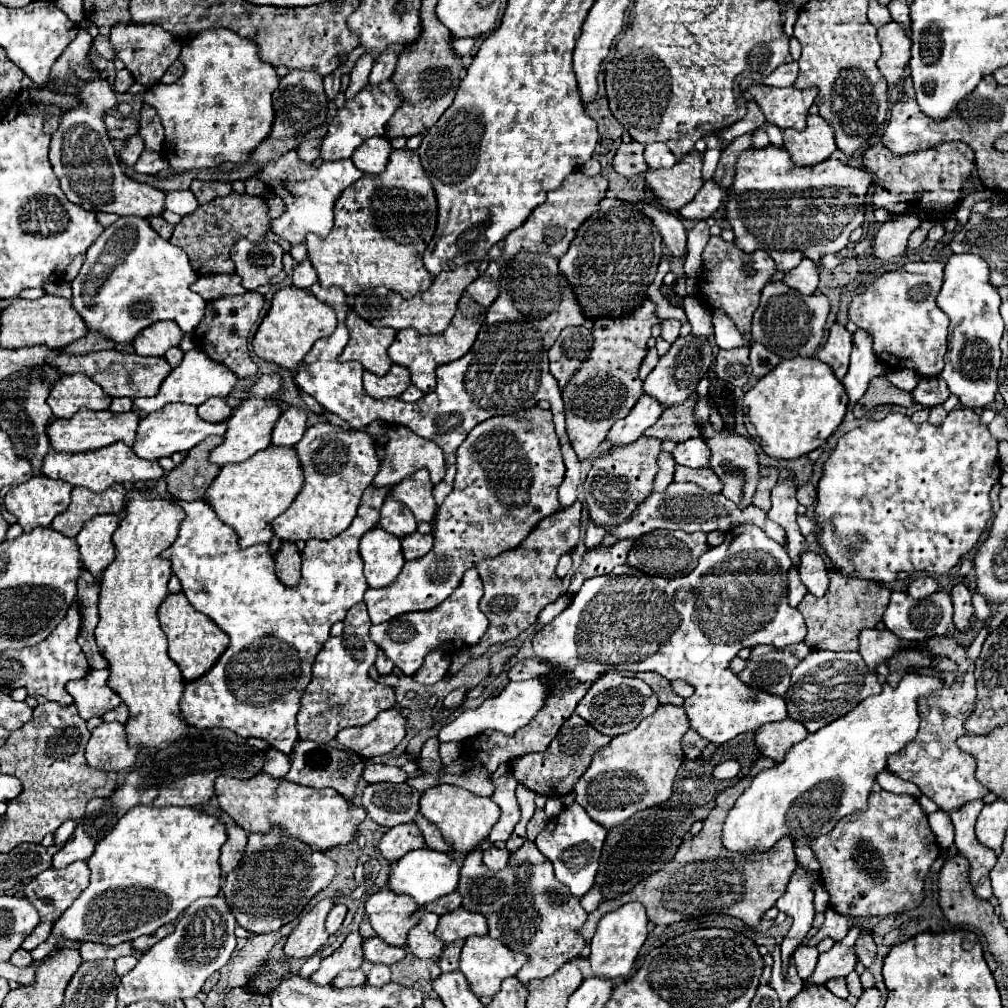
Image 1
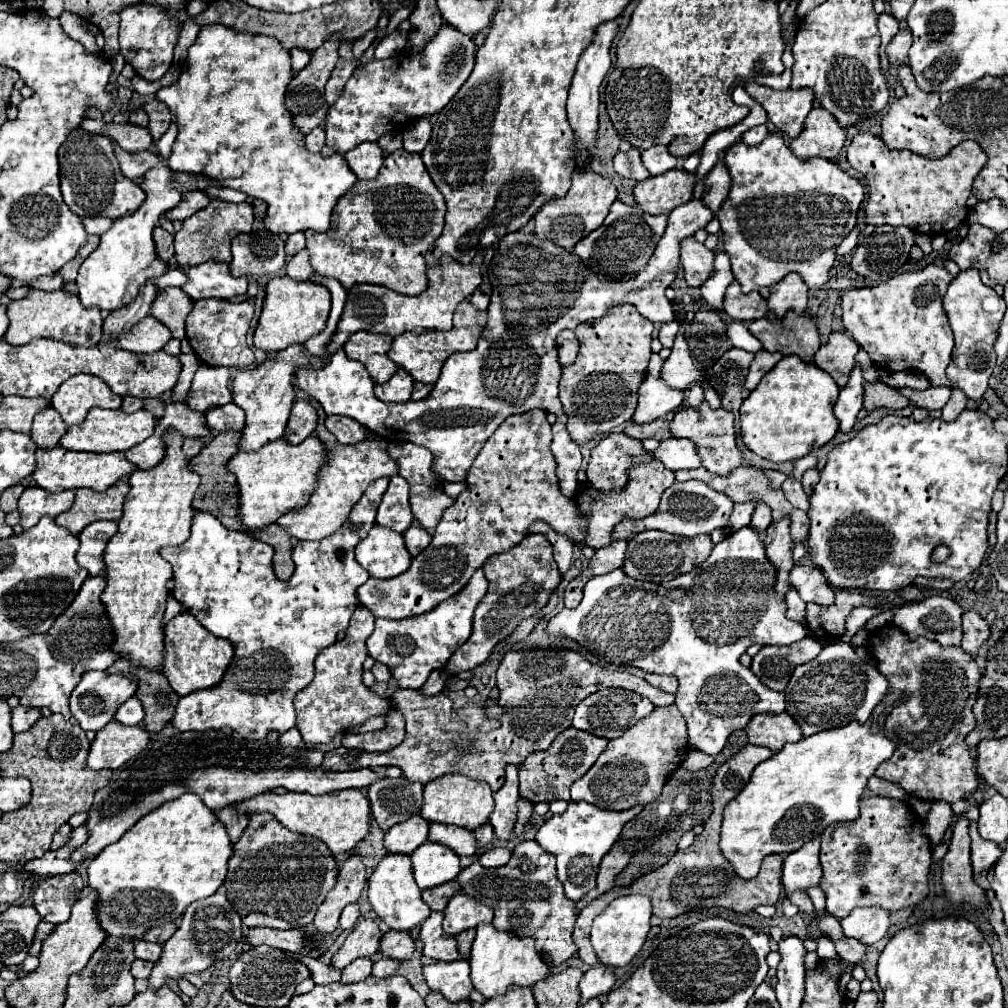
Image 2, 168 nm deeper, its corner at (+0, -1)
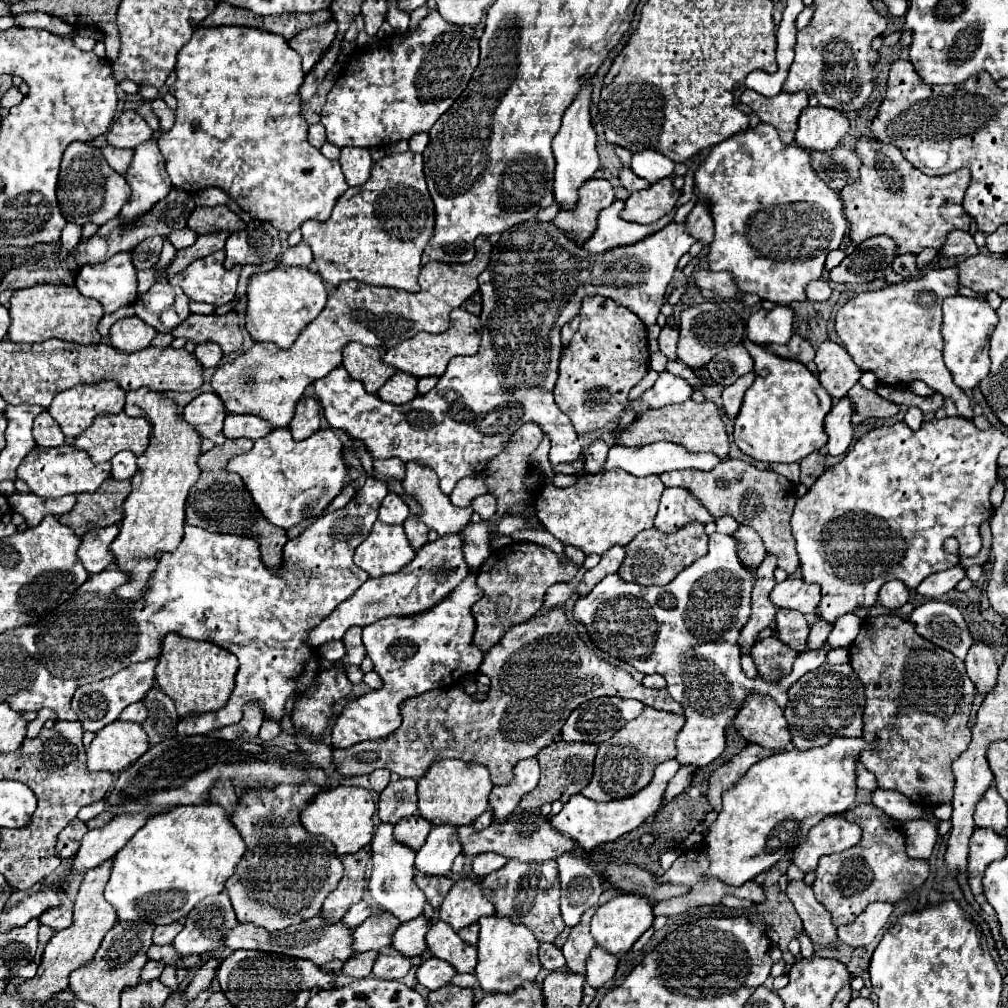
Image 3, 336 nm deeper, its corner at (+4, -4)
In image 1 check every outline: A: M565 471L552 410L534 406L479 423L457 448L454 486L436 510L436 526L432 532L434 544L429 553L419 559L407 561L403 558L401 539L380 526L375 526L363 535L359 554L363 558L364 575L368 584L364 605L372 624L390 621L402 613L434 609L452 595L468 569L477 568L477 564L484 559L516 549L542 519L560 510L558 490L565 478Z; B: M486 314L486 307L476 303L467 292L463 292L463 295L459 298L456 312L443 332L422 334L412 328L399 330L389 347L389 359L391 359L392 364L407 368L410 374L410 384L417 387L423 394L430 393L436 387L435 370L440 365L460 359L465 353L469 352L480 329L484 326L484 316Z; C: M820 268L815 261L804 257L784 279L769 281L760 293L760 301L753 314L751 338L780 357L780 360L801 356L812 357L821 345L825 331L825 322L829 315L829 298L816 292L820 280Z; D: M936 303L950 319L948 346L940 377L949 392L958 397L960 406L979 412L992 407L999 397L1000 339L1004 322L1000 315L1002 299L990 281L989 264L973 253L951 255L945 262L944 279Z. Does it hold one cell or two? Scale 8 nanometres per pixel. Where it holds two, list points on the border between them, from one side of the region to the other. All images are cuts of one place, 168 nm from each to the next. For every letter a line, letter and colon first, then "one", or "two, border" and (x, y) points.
A: two, border (405, 559), (401, 570), (390, 584), (382, 588), (368, 587)
B: one
C: two, border (782, 279), (789, 287), (805, 294), (816, 292)
D: one

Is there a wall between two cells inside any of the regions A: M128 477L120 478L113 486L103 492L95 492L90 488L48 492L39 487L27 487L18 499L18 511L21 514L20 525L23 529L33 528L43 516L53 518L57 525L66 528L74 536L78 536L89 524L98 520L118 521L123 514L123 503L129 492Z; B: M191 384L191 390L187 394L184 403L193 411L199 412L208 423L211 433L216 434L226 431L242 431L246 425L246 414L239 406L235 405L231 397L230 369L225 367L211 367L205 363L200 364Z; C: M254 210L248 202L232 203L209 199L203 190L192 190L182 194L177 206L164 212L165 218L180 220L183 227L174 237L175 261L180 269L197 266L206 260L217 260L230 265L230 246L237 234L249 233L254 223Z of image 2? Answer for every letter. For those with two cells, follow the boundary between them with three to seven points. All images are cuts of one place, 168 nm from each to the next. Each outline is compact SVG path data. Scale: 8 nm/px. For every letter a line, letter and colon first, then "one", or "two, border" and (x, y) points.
A: two, border (76, 491), (70, 506), (54, 519)
B: two, border (232, 401), (211, 409), (205, 417)
C: two, border (210, 199), (201, 209), (182, 222)

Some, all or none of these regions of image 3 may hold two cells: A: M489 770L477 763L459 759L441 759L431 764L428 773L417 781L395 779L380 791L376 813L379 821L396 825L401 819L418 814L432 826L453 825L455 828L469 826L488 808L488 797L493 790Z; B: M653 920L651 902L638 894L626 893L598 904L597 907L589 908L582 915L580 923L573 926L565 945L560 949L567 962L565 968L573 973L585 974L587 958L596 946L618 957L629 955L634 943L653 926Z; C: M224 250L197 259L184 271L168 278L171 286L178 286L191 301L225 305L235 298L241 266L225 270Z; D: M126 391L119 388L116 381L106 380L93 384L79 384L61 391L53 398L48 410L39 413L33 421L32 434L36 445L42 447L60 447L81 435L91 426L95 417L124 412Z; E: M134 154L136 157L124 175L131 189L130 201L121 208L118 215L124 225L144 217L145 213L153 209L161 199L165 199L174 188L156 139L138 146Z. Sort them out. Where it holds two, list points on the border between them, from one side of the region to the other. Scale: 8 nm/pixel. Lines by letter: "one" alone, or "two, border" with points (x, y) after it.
A: two, border (417, 781), (417, 797), (417, 813)
B: two, border (597, 907), (589, 922), (589, 931), (596, 945)
C: one
D: two, border (48, 410), (48, 414), (56, 422), (67, 440)
E: one

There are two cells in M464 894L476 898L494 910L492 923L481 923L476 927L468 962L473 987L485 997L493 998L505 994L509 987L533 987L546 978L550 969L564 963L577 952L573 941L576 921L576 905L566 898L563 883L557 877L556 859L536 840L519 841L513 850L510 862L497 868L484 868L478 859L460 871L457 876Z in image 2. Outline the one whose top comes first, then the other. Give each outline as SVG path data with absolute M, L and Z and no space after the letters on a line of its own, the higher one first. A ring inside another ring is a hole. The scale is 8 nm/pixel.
M536 840L519 841L510 862L497 868L484 868L478 859L457 876L464 894L476 898L494 910L493 925L520 937L531 935L537 953L552 969L577 952L573 941L576 905L566 898L563 883L557 877L556 859Z
M493 923L477 925L468 962L473 987L481 992L485 999L505 994L509 987L533 987L550 972L544 958L537 953L535 940L531 935L520 937L509 931L498 930Z

